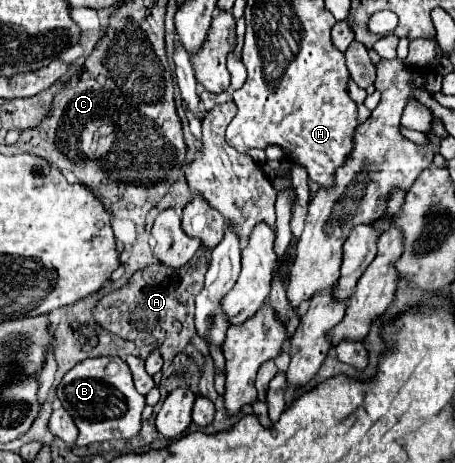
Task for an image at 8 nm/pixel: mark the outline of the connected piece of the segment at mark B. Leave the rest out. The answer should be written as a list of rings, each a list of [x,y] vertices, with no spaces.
[[[94,357],[78,363],[64,375],[56,393],[80,431],[74,441],[80,443],[76,447],[112,439],[130,439],[140,431],[140,415],[146,407],[146,397],[134,389],[132,373],[120,357]]]

